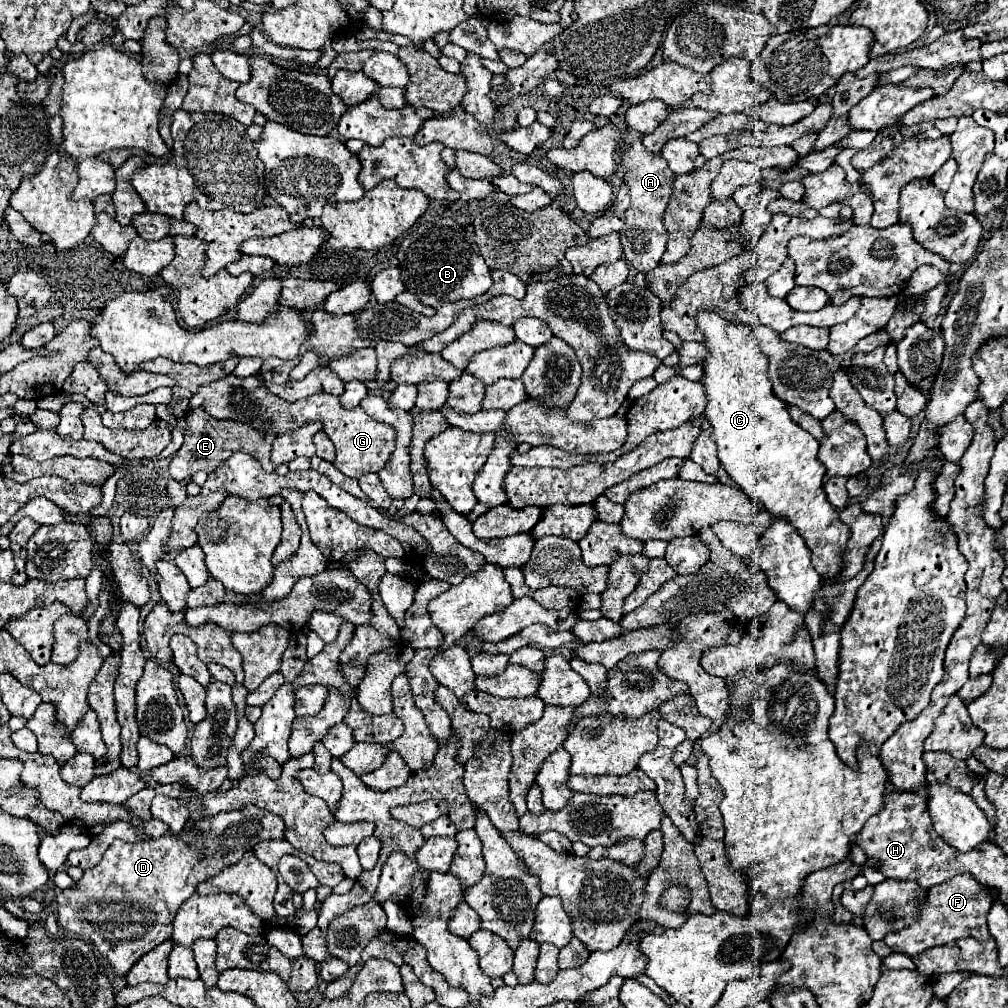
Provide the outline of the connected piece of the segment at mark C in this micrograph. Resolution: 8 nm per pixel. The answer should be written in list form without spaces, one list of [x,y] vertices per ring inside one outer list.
[[[706,311],[696,315],[698,329],[706,335],[706,347],[710,349],[710,355],[704,363],[704,387],[708,395],[706,405],[706,419],[712,425],[712,439],[718,445],[718,459],[720,465],[726,469],[730,479],[754,501],[760,501],[766,511],[776,519],[786,519],[806,541],[806,545],[812,551],[812,565],[822,575],[824,581],[834,581],[842,571],[842,557],[844,547],[850,539],[848,525],[844,525],[838,517],[838,511],[828,503],[826,491],[824,491],[824,465],[818,461],[818,447],[820,443],[802,427],[798,427],[786,409],[786,403],[782,403],[770,387],[770,381],[766,377],[768,359],[762,355],[754,335],[748,327],[738,327],[728,321],[724,321],[718,313]]]

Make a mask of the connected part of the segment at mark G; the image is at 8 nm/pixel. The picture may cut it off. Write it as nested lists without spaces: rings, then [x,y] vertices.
[[[228,375],[226,379],[220,379],[218,383],[208,383],[198,389],[198,393],[190,399],[190,409],[204,407],[212,417],[216,419],[228,419],[238,423],[248,423],[250,427],[264,431],[266,435],[288,435],[306,423],[320,421],[324,423],[324,433],[330,437],[330,441],[336,445],[336,461],[334,467],[342,471],[348,477],[360,479],[364,473],[378,473],[390,459],[394,451],[394,429],[390,425],[378,423],[370,415],[362,411],[362,407],[344,409],[336,395],[312,395],[302,401],[288,403],[276,395],[272,395],[266,387],[260,375],[252,375],[246,379]]]

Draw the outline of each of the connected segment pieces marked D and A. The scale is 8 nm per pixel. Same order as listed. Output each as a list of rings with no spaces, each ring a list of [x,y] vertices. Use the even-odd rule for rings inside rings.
[[[252,805],[200,819],[194,829],[202,831],[202,839],[190,847],[168,835],[138,843],[114,839],[102,861],[84,871],[74,889],[64,889],[56,897],[60,927],[90,939],[100,955],[110,961],[114,973],[124,977],[142,955],[172,937],[174,915],[196,893],[200,881],[216,875],[230,863],[238,863],[244,851],[256,843],[284,837],[284,821]]]
[[[634,141],[630,149],[622,155],[622,165],[624,165],[624,181],[630,185],[630,197],[632,205],[626,211],[626,223],[624,229],[618,233],[620,243],[624,249],[624,259],[636,267],[640,273],[648,273],[660,263],[662,253],[666,251],[666,239],[668,233],[662,223],[664,209],[668,205],[670,193],[672,193],[672,183],[674,183],[674,173],[668,169],[668,163],[664,161],[662,155],[652,155],[650,151],[644,149],[642,141]]]

